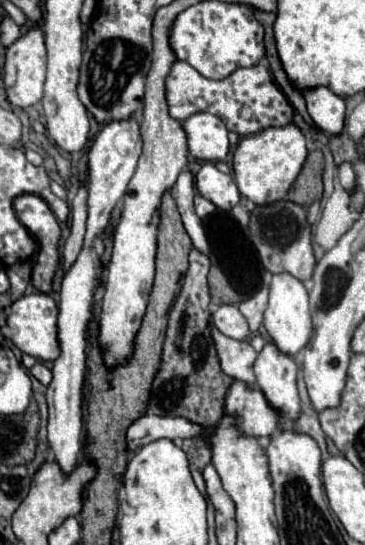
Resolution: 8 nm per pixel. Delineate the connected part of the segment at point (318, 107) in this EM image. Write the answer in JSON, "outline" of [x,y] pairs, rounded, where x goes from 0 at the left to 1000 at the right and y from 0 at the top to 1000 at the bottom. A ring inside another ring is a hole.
{"outline":[[[868,160],[836,167],[836,185],[841,185],[841,204],[863,229],[901,244],[901,248],[929,248],[945,233],[945,185],[923,178],[912,167],[896,160]]]}

